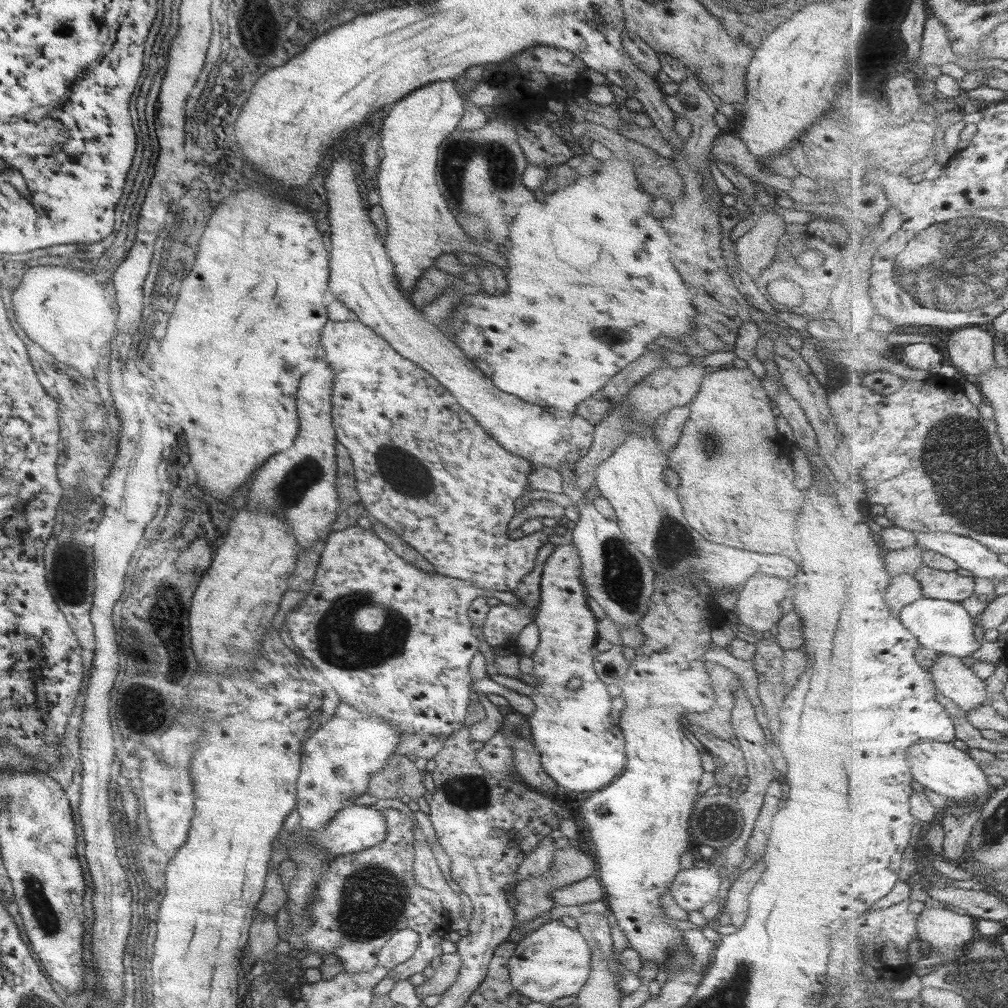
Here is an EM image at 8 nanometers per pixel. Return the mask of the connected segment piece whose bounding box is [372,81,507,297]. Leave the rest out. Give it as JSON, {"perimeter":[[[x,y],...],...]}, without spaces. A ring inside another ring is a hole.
{"perimeter":[[[435,81],[420,86],[412,90],[407,96],[400,98],[395,102],[385,119],[381,121],[379,142],[383,158],[379,161],[379,170],[373,183],[377,187],[377,193],[372,193],[372,196],[382,208],[386,222],[386,231],[382,242],[385,255],[392,265],[397,286],[407,297],[409,297],[409,292],[413,290],[423,271],[434,266],[435,259],[441,254],[466,252],[478,256],[485,262],[491,262],[499,268],[505,268],[505,264],[507,264],[507,260],[501,254],[497,254],[497,252],[502,252],[500,249],[493,248],[495,250],[493,252],[493,250],[483,248],[483,245],[477,241],[470,241],[470,236],[465,234],[452,212],[446,207],[446,202],[443,200],[434,179],[438,146],[447,135],[456,130],[462,114],[463,99],[453,87],[453,81]]]}

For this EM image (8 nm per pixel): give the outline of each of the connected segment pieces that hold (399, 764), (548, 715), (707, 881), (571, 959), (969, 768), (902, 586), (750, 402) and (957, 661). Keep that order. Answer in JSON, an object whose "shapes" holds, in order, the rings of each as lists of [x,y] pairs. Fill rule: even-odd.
{"shapes":[[[[401,754],[392,755],[382,769],[370,776],[365,793],[377,800],[403,796],[414,800],[423,797],[426,790],[421,777],[424,772],[417,770],[413,763]]],[[[564,537],[563,539],[559,539],[556,541],[556,547],[554,548],[553,552],[547,556],[547,559],[543,563],[542,571],[540,574],[540,601],[538,607],[536,608],[536,613],[534,614],[534,622],[538,628],[539,632],[539,643],[535,647],[533,653],[531,653],[530,658],[533,661],[533,674],[529,674],[537,678],[539,682],[537,685],[529,685],[533,688],[532,693],[528,696],[532,703],[534,704],[533,712],[527,715],[528,718],[528,725],[529,725],[529,734],[531,734],[531,743],[535,748],[535,751],[539,754],[540,757],[540,766],[543,770],[544,774],[549,776],[549,779],[556,785],[561,786],[563,790],[567,790],[567,792],[594,792],[601,790],[603,786],[607,786],[609,782],[613,782],[613,778],[619,777],[621,772],[624,770],[625,767],[625,754],[623,752],[623,738],[621,736],[621,732],[618,730],[618,726],[615,722],[611,720],[609,717],[609,712],[611,712],[611,697],[607,695],[607,691],[605,689],[606,684],[603,684],[601,680],[597,678],[595,671],[592,667],[592,655],[591,655],[591,648],[593,648],[595,641],[597,639],[596,631],[595,631],[595,622],[597,619],[593,617],[593,613],[589,607],[587,607],[587,596],[584,591],[584,586],[580,581],[580,562],[579,562],[579,555],[577,555],[577,550],[571,546],[571,543],[566,540]],[[572,678],[579,678],[581,683],[579,687],[575,690],[568,690],[567,684],[570,684]]],[[[710,865],[707,868],[692,867],[677,872],[669,894],[675,904],[687,912],[699,911],[705,902],[710,902],[719,891],[720,876],[718,869]]],[[[552,920],[527,932],[514,946],[508,962],[508,979],[513,990],[530,1002],[549,1005],[558,998],[577,994],[590,971],[590,948],[579,931]]],[[[919,742],[908,749],[907,761],[914,780],[922,787],[946,797],[950,804],[985,803],[997,790],[989,783],[989,775],[981,769],[980,763],[969,753],[955,748],[949,742]]],[[[914,573],[896,576],[885,593],[886,603],[895,614],[900,614],[905,606],[923,597],[923,587]]],[[[733,366],[719,369],[714,372],[705,373],[701,377],[699,390],[695,397],[688,403],[689,415],[682,426],[678,441],[673,448],[666,453],[667,467],[675,471],[678,476],[676,492],[679,504],[682,508],[683,516],[688,525],[701,535],[701,538],[711,543],[720,543],[721,546],[737,547],[737,550],[747,550],[757,554],[773,554],[791,559],[796,565],[800,564],[800,555],[796,550],[795,540],[797,538],[796,519],[800,514],[800,508],[804,503],[802,492],[793,485],[793,471],[791,471],[792,449],[782,434],[775,429],[775,411],[771,405],[766,392],[761,387],[759,380],[749,369],[735,369]]],[[[940,653],[930,668],[935,686],[969,712],[981,705],[989,705],[987,682],[967,666],[961,657]]]]}

